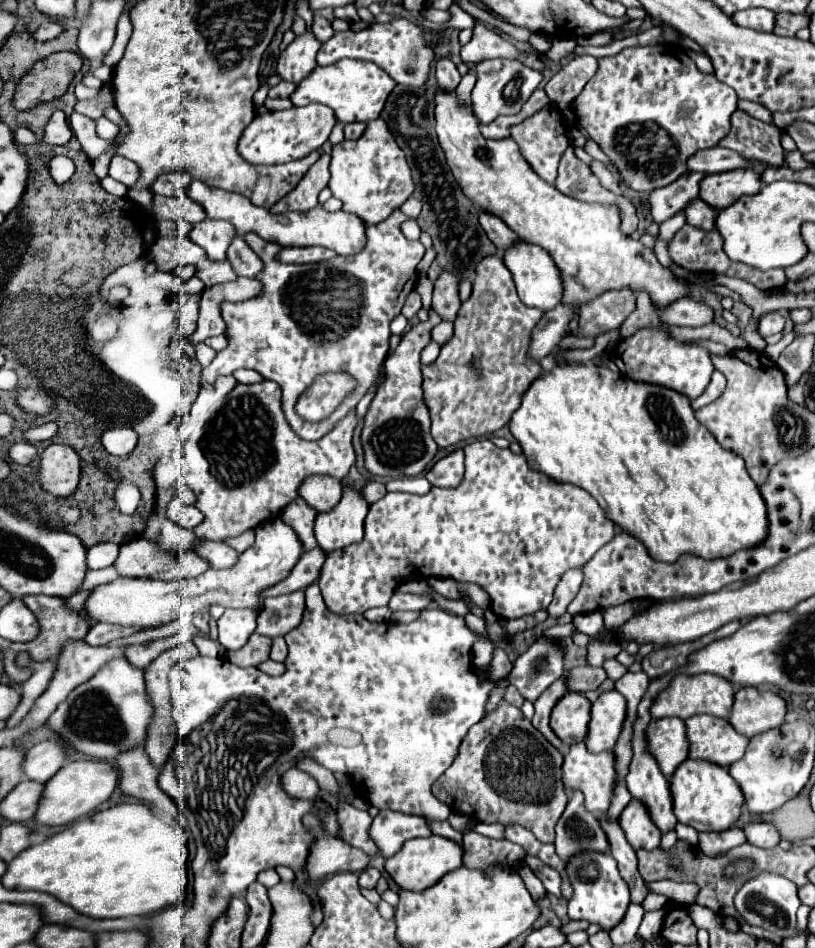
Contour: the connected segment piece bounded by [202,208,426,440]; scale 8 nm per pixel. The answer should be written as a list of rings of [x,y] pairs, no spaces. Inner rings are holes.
[[[398,210],[390,214],[380,224],[368,226],[366,236],[368,244],[362,252],[344,258],[344,262],[328,260],[328,262],[316,262],[316,264],[286,264],[278,262],[278,246],[270,244],[256,234],[246,234],[244,240],[248,246],[262,258],[262,274],[258,274],[256,280],[262,282],[262,292],[254,298],[248,298],[244,302],[224,302],[222,304],[222,318],[228,326],[228,346],[214,356],[214,360],[202,370],[202,380],[206,384],[214,384],[218,376],[232,374],[238,368],[250,368],[262,374],[266,380],[274,380],[282,388],[282,412],[286,416],[286,422],[290,428],[304,440],[318,440],[326,436],[338,420],[342,420],[360,400],[362,396],[380,380],[380,366],[388,354],[388,338],[390,338],[390,322],[394,316],[400,314],[406,296],[416,286],[416,266],[424,256],[422,242],[410,242],[400,226],[406,222],[408,216]],[[324,372],[348,372],[358,380],[358,388],[320,424],[308,424],[294,412],[294,404],[298,396],[314,382],[318,374]]]

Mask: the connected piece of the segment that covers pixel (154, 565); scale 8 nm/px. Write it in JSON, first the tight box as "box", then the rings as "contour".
{"box":[114,540,210,580],"contour":[[[134,540],[120,546],[118,560],[114,562],[120,576],[126,578],[152,578],[152,580],[182,580],[204,574],[210,564],[198,554],[176,556],[158,550],[148,540]]]}

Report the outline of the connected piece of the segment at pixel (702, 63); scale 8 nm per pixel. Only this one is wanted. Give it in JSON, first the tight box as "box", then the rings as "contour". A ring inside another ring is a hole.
{"box":[688,50,714,72],"contour":[[[690,50],[688,54],[690,54],[690,58],[696,62],[696,66],[698,66],[702,72],[712,72],[712,70],[714,70],[714,68],[712,68],[712,62],[710,62],[710,58],[708,58],[704,52]]]}

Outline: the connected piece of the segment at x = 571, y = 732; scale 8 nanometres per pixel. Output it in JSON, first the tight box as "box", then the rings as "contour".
{"box":[550,694,590,744],"contour":[[[566,694],[552,710],[550,728],[566,744],[582,742],[586,738],[586,726],[590,722],[590,706],[590,700],[582,694]]]}

